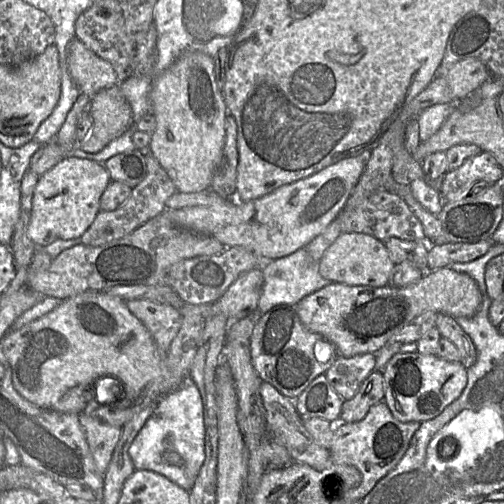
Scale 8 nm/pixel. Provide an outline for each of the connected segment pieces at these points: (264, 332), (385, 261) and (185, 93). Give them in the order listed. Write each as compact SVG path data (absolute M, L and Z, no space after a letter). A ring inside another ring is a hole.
M281 304L260 314L250 338L254 369L264 382L295 400L319 375L325 374L337 358L334 345L320 334L308 330L300 321L296 305Z
M342 233L319 261L319 273L331 282L382 287L389 284L395 266L383 241L365 233Z
M186 51L173 64L171 64L158 78L155 78L150 92L151 112L156 118L156 129L152 133L150 145L148 147L151 154L158 160L160 165L168 173L169 177L174 182L176 192L196 193L206 189L210 189L215 168L219 164L226 140L225 119L228 114L227 106L223 97L223 93L218 88L213 57L200 51Z

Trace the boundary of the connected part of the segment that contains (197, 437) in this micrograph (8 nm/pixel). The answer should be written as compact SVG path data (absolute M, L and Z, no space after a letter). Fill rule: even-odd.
M186 379L179 388L161 397L157 401L152 415L148 418L144 426L131 443L128 453L133 462L135 470L153 471L168 478L177 486L185 490L190 491L192 489L205 461L205 426L203 403L199 389L192 380ZM164 452L178 453L184 460L184 470L177 466L166 463L162 457Z

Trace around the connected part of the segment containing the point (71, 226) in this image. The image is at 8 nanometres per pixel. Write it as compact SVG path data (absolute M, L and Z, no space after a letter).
M66 156L40 176L34 189L28 235L37 247L57 240L80 239L100 212L100 198L111 182L104 164Z

